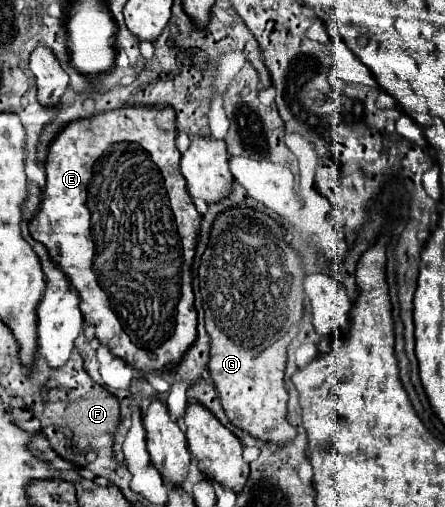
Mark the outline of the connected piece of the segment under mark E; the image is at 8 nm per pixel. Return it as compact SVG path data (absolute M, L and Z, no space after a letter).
M131 106L117 108L109 112L101 112L95 116L71 120L63 126L63 130L49 142L45 158L45 174L47 184L41 194L41 204L37 214L29 222L31 236L45 244L51 258L55 258L63 272L69 276L71 284L81 296L81 312L85 322L95 326L95 336L101 344L105 344L115 356L123 358L125 362L133 364L139 370L167 370L175 362L181 360L185 350L193 344L197 338L197 314L193 308L193 288L191 288L191 262L195 256L195 240L199 232L199 212L195 210L195 204L187 192L187 182L179 172L179 150L175 144L175 112L173 108L149 108L149 106Z

